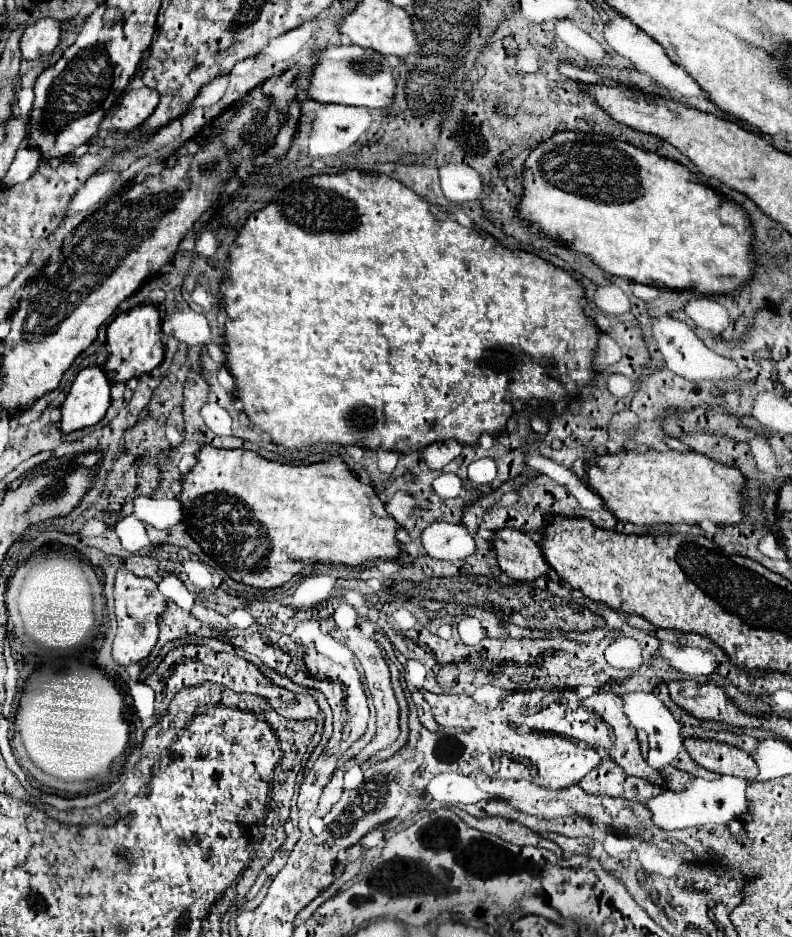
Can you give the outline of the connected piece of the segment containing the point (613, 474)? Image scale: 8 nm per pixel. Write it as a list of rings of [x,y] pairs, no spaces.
[[[620,450],[616,454],[612,452],[606,452],[606,454],[600,454],[596,456],[594,460],[590,460],[588,468],[586,468],[586,480],[588,480],[588,486],[594,488],[594,492],[604,500],[604,506],[614,514],[618,516],[620,520],[624,522],[632,522],[632,524],[640,524],[640,526],[650,526],[650,524],[698,524],[702,520],[710,520],[714,524],[736,524],[740,522],[744,516],[742,516],[742,486],[744,486],[744,478],[742,474],[736,470],[736,468],[730,468],[730,466],[724,466],[704,454],[698,454],[698,452],[676,452],[676,450],[646,450],[644,454],[636,452],[636,450]]]

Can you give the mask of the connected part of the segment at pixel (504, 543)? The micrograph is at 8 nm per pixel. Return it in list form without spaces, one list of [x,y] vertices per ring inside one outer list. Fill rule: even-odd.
[[[514,528],[494,530],[492,550],[498,566],[514,580],[536,580],[548,572],[540,546],[526,532]]]

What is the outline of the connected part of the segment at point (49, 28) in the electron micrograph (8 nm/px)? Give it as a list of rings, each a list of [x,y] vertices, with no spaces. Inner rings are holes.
[[[42,18],[24,30],[20,38],[22,58],[34,60],[52,54],[58,42],[60,42],[60,24],[54,18]]]

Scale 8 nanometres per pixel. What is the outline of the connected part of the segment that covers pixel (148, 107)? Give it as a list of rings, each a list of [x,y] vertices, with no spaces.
[[[146,86],[122,94],[116,110],[112,112],[112,126],[122,132],[132,132],[140,124],[144,124],[148,116],[152,116],[158,106],[158,98],[160,94]]]

